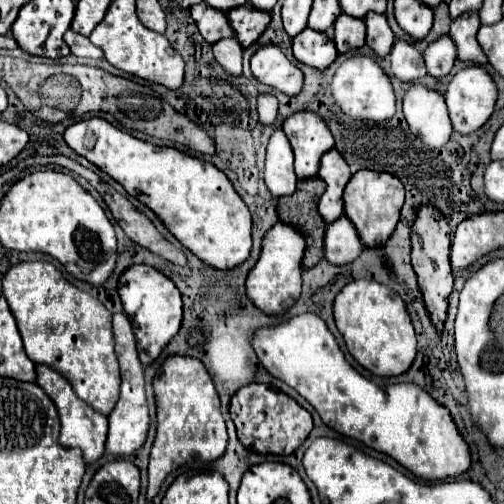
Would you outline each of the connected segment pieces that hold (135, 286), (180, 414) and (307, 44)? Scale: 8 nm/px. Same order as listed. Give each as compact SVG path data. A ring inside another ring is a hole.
M132 265L118 279L118 295L126 315L134 325L136 349L142 365L150 365L168 341L178 333L182 323L182 295L176 285L150 265Z
M170 355L158 369L152 385L158 427L148 465L148 499L156 497L170 471L198 458L203 462L212 462L224 455L228 443L226 425L220 413L220 399L202 361L186 355Z
M310 27L292 39L292 47L294 57L314 69L326 69L338 55L334 41L326 33L318 33Z

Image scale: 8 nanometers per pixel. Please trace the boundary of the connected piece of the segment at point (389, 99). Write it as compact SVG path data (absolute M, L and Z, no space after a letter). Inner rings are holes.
M354 55L348 57L336 71L332 81L332 95L342 111L354 119L368 119L368 121L386 121L396 111L396 95L388 75L382 67L368 55Z

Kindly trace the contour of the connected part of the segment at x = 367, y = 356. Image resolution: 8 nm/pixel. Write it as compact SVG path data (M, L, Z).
M356 279L336 295L334 321L344 335L350 355L380 377L402 375L416 357L416 335L402 297L374 279Z

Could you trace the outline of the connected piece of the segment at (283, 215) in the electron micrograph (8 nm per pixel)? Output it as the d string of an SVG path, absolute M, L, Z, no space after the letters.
M312 177L298 181L298 189L292 195L278 199L280 219L298 229L298 233L306 239L308 249L304 251L304 267L312 267L324 257L322 239L326 223L318 213L318 197L322 193L324 181L320 177Z

